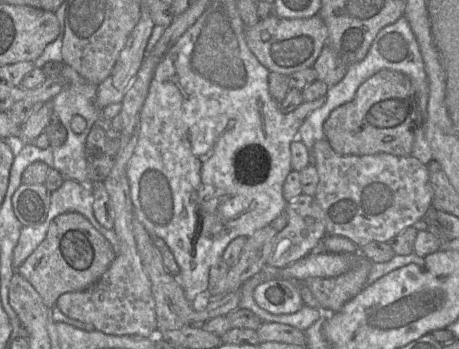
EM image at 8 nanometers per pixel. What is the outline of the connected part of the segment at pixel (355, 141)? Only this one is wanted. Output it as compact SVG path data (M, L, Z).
M384 69L364 81L352 101L334 109L323 128L330 146L339 155L389 153L410 156L421 123L419 98L410 78L403 73Z

